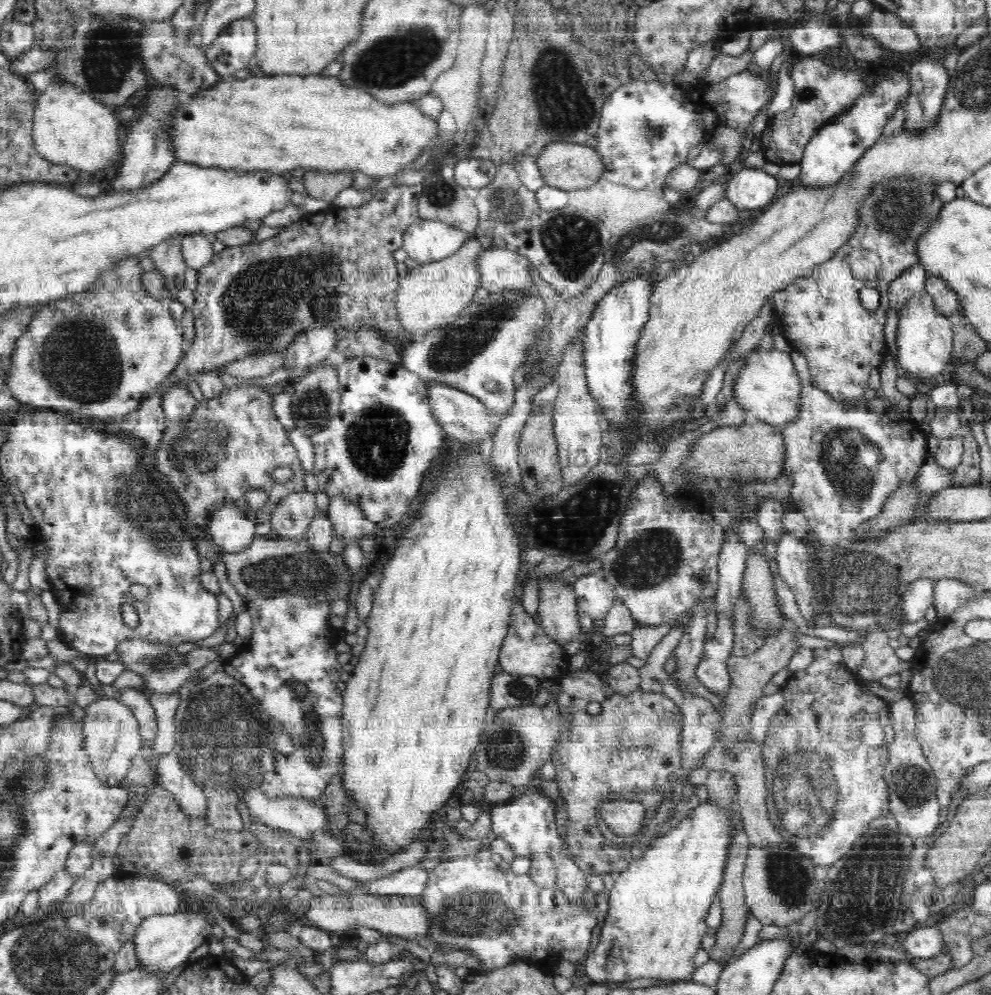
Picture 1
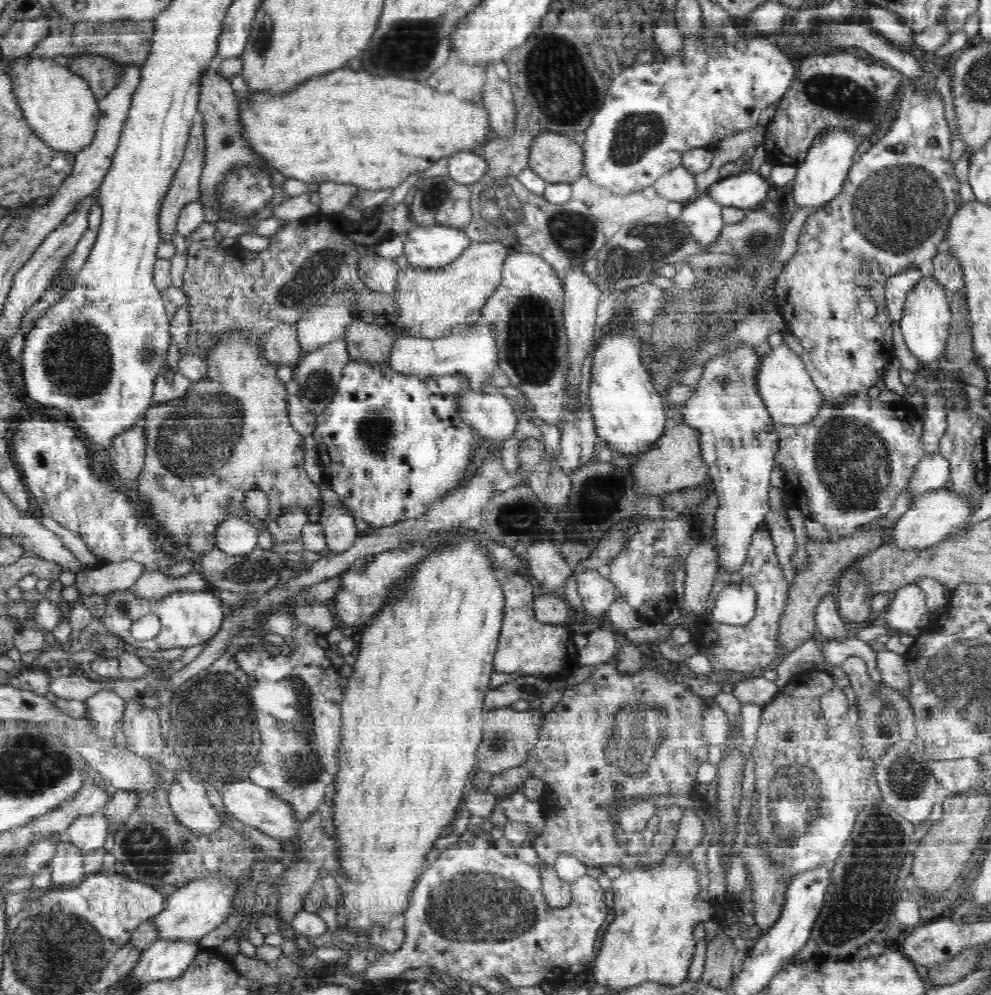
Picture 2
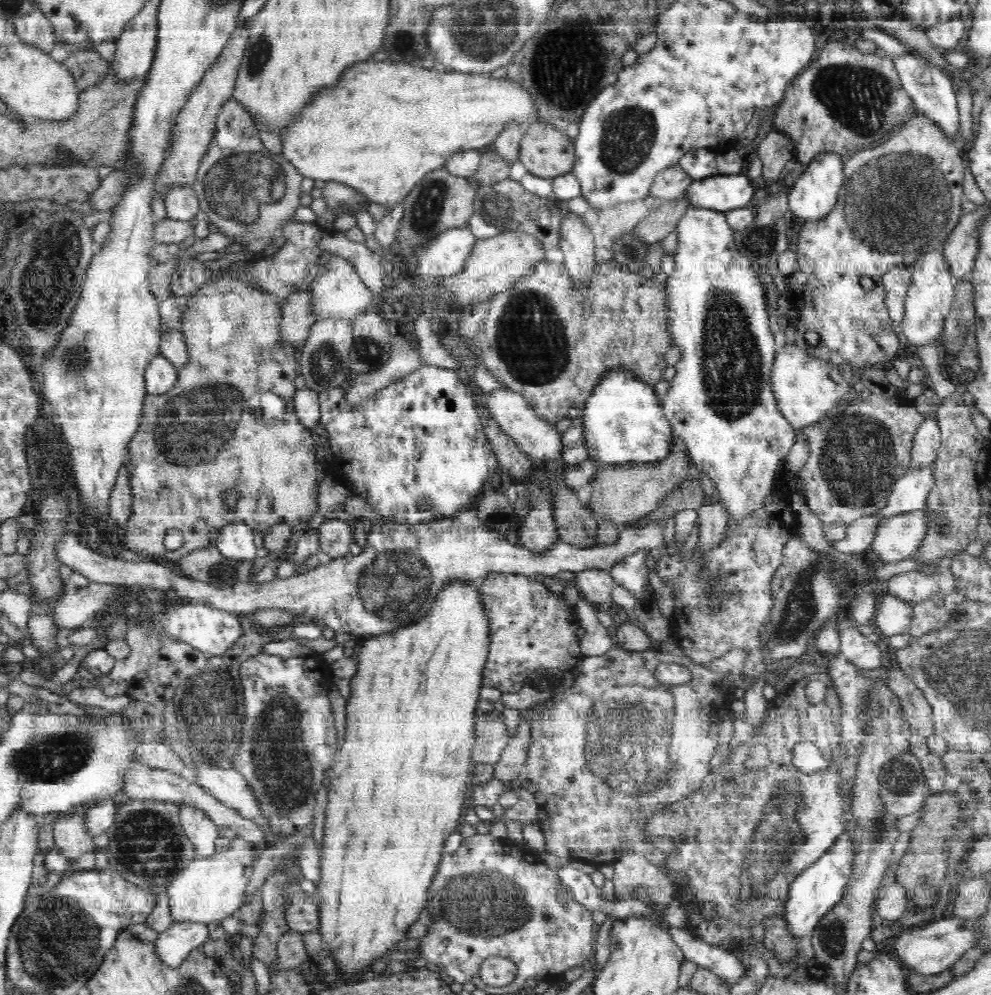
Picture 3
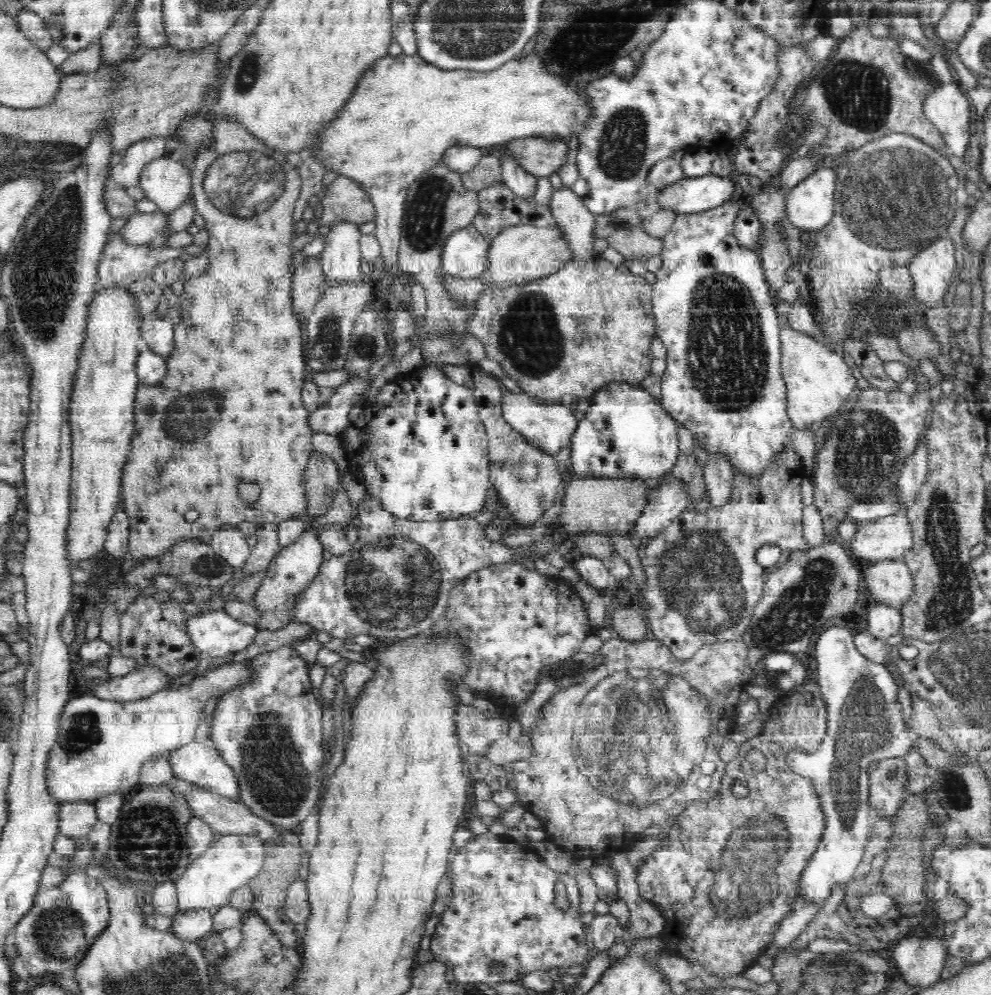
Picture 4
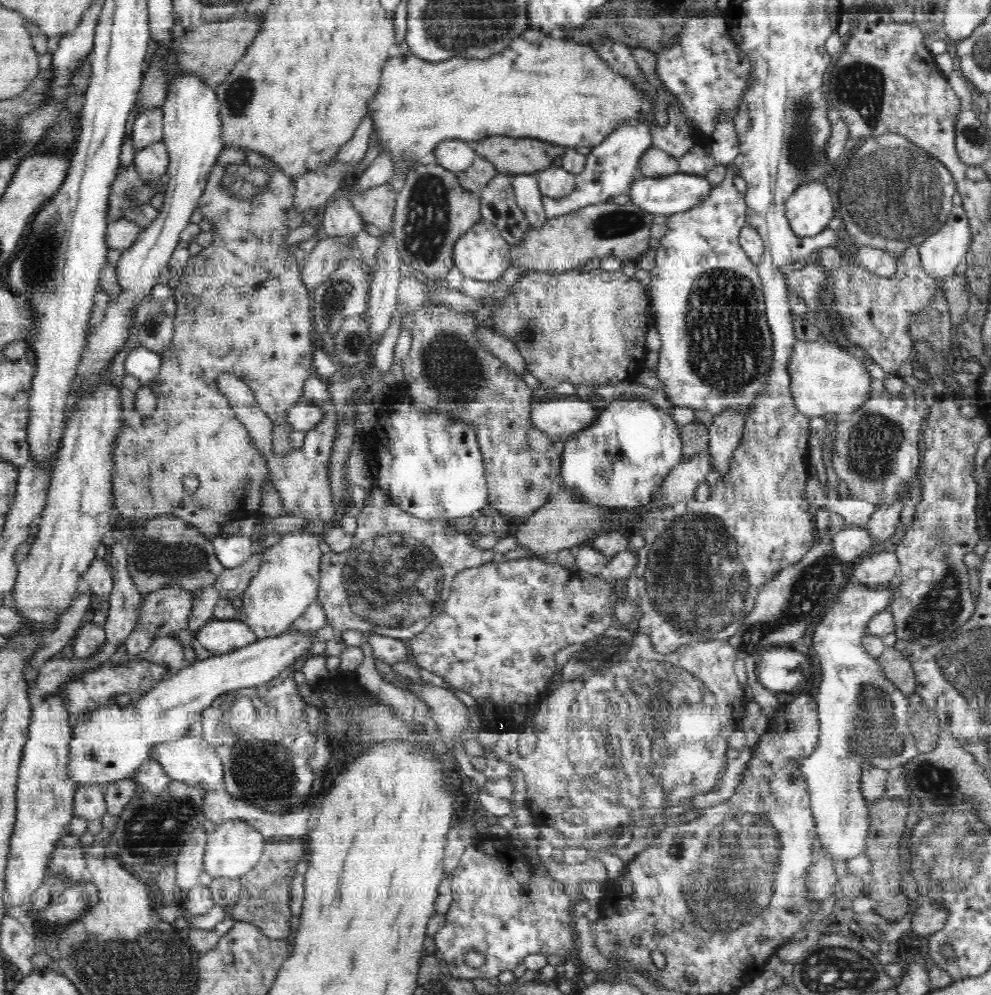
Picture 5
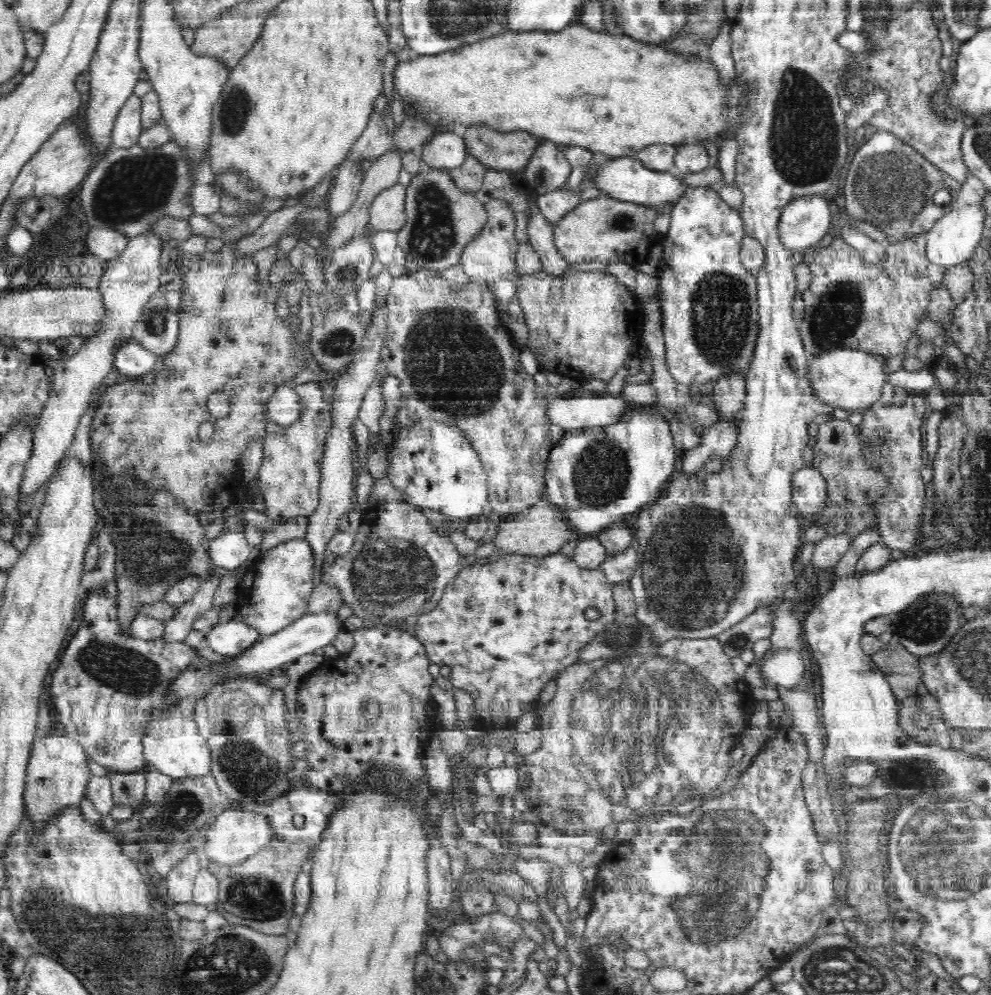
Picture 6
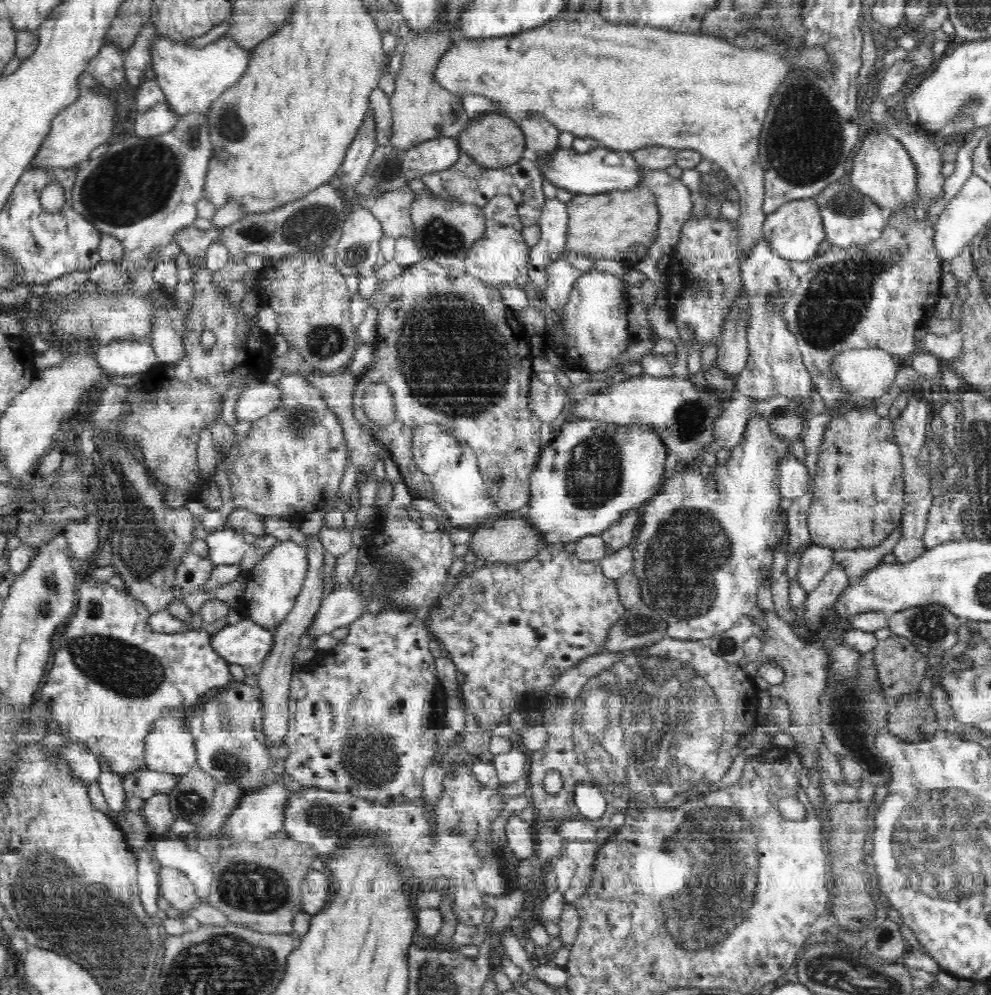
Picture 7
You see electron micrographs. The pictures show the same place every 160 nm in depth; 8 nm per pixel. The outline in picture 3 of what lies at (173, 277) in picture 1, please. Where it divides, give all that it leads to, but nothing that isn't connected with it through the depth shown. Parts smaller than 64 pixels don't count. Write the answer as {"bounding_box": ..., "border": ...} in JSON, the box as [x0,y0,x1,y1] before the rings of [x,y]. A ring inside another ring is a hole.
{"bounding_box":[155,22,249,201],"border":[[[247,22],[239,24],[229,38],[228,44],[216,59],[216,62],[206,70],[199,86],[194,89],[194,92],[188,97],[180,110],[176,120],[174,120],[174,128],[170,134],[170,150],[168,150],[168,160],[162,164],[160,172],[156,174],[155,192],[158,192],[161,199],[164,201],[164,192],[172,183],[187,183],[193,185],[198,174],[200,162],[209,144],[213,139],[216,130],[216,121],[220,107],[233,97],[233,89],[237,80],[237,69],[240,66],[240,61],[244,56],[245,48],[249,43],[249,31],[247,30]]]}

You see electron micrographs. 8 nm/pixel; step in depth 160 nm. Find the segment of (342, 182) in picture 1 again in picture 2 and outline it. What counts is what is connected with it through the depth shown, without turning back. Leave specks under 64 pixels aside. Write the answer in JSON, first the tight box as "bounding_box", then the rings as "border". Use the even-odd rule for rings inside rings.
{"bounding_box":[317,181,359,215],"border":[[[332,181],[319,183],[318,194],[321,204],[317,210],[328,215],[340,215],[342,210],[348,206],[358,194],[359,187],[355,184],[340,184]]]}

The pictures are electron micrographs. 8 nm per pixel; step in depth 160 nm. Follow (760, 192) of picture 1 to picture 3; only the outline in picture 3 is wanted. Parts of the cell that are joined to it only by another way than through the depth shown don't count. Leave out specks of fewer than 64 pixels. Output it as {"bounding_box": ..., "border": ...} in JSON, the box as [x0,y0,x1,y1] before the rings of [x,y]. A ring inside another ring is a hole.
{"bounding_box":[684,173,754,211],"border":[[[746,173],[740,175],[712,175],[700,180],[693,180],[685,190],[684,200],[690,201],[690,206],[712,209],[714,211],[729,211],[745,207],[754,196],[754,186]]]}

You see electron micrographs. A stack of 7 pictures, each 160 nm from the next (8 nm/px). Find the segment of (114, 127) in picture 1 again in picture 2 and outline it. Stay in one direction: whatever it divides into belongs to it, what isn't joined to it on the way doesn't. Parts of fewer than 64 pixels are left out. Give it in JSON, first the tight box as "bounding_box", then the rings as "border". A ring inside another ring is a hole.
{"bounding_box":[10,56,100,154],"border":[[[30,56],[18,58],[10,64],[12,92],[20,110],[28,121],[33,133],[46,143],[46,146],[78,154],[92,144],[96,136],[96,126],[100,120],[100,107],[95,95],[89,90],[88,83],[72,73],[68,67],[56,66],[53,59]]]}

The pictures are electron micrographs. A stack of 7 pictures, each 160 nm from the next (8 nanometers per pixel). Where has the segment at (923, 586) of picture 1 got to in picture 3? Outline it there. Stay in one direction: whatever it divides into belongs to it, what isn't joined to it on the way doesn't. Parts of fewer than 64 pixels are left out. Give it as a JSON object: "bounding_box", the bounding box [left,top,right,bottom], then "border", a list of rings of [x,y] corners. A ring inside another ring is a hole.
{"bounding_box":[874,595,915,637],"border":[[[884,595],[877,599],[874,624],[882,637],[902,634],[909,630],[915,604],[896,596]]]}

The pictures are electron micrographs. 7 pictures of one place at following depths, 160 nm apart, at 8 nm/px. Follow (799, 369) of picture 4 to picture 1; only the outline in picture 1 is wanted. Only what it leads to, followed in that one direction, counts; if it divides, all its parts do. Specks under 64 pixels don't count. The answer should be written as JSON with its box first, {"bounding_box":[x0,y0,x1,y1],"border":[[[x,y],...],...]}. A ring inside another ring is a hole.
{"bounding_box":[732,348,802,429],"border":[[[761,348],[749,354],[732,386],[738,401],[746,409],[746,418],[777,429],[798,420],[802,410],[802,388],[790,354]]]}

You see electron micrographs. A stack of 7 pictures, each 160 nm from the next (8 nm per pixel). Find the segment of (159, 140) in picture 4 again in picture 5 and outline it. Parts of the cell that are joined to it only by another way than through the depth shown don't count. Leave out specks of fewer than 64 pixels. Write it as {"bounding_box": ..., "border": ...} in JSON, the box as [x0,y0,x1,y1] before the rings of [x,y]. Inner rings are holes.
{"bounding_box":[131,108,163,152],"border":[[[152,108],[139,112],[132,126],[131,143],[138,152],[152,141],[163,140],[163,110]]]}

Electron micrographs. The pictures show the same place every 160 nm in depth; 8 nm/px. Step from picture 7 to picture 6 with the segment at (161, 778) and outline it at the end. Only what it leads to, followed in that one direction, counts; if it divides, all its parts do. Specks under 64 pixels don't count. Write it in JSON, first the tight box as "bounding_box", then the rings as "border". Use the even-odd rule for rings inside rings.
{"bounding_box":[108,771,146,807],"border":[[[111,771],[108,779],[112,784],[112,797],[116,807],[141,807],[145,801],[146,773],[117,773]]]}

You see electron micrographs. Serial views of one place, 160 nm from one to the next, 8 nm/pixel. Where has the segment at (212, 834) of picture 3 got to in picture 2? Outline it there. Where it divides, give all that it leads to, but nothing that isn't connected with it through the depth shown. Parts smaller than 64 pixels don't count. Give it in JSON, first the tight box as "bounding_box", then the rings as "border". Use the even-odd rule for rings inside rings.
{"bounding_box":[166,770,221,837],"border":[[[184,770],[166,790],[169,806],[178,821],[197,837],[209,837],[221,828],[221,820],[208,800],[207,791]]]}

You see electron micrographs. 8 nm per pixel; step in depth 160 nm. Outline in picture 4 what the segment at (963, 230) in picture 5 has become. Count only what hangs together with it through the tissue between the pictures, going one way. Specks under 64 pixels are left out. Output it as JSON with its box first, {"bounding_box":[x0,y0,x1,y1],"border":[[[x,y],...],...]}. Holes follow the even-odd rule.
{"bounding_box":[908,236,956,312],"border":[[[948,236],[936,240],[928,248],[908,260],[917,298],[924,300],[928,312],[943,302],[956,268],[954,245]]]}

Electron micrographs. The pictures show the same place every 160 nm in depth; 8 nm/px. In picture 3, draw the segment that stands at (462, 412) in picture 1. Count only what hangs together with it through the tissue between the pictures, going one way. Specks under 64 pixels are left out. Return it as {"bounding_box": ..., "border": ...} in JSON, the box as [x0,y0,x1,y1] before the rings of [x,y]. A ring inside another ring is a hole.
{"bounding_box":[484,389,562,460],"border":[[[494,389],[487,393],[484,408],[488,414],[491,414],[494,421],[498,423],[500,429],[508,434],[522,452],[526,452],[534,460],[556,460],[562,457],[562,445],[560,444],[560,436],[556,434],[556,430],[550,426],[553,422],[548,422],[544,417],[536,416],[534,409],[529,406],[527,400],[518,392],[512,389]]]}

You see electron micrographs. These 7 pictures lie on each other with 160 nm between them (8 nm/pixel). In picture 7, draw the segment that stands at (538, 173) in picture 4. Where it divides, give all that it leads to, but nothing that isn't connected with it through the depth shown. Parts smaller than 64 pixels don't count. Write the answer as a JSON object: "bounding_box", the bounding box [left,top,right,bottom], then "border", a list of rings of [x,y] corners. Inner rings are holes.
{"bounding_box":[456,112,527,168],"border":[[[498,112],[477,115],[456,137],[459,152],[470,155],[478,164],[485,168],[502,168],[522,158],[527,148],[526,139],[518,122]]]}

